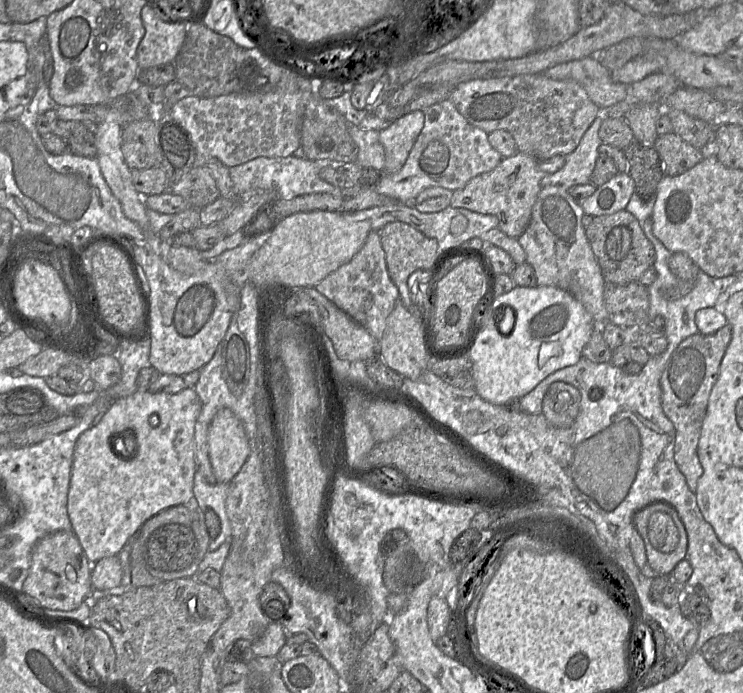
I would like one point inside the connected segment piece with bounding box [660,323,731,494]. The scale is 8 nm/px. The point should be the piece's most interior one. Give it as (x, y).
(689, 375)

